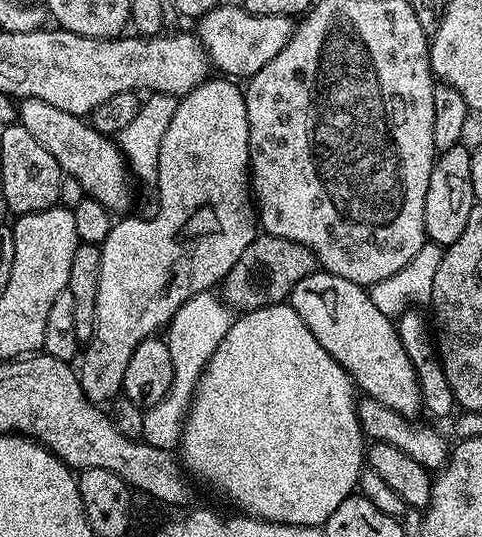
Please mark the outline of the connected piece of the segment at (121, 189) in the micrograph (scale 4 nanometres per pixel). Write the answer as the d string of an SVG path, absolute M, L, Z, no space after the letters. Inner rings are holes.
M25 98L18 106L18 122L54 156L61 171L67 177L82 184L87 197L98 200L108 210L119 212L132 202L132 182L128 169L128 160L119 145L111 137L99 134L81 115L62 112L46 100Z

